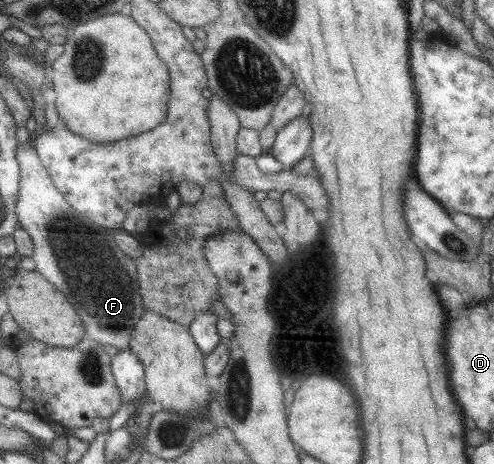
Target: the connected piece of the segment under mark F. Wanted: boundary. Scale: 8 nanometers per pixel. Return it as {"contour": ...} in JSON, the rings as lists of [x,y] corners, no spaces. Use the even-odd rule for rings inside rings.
{"contour":[[[30,142],[17,144],[16,158],[19,169],[17,216],[20,227],[28,233],[33,243],[32,262],[35,271],[60,293],[66,295],[68,304],[80,316],[85,337],[94,342],[110,345],[117,350],[128,349],[130,333],[136,325],[135,321],[144,313],[143,302],[139,293],[138,279],[134,260],[120,253],[120,248],[106,233],[105,228],[76,211],[55,188],[46,168],[41,164],[35,149]]]}

